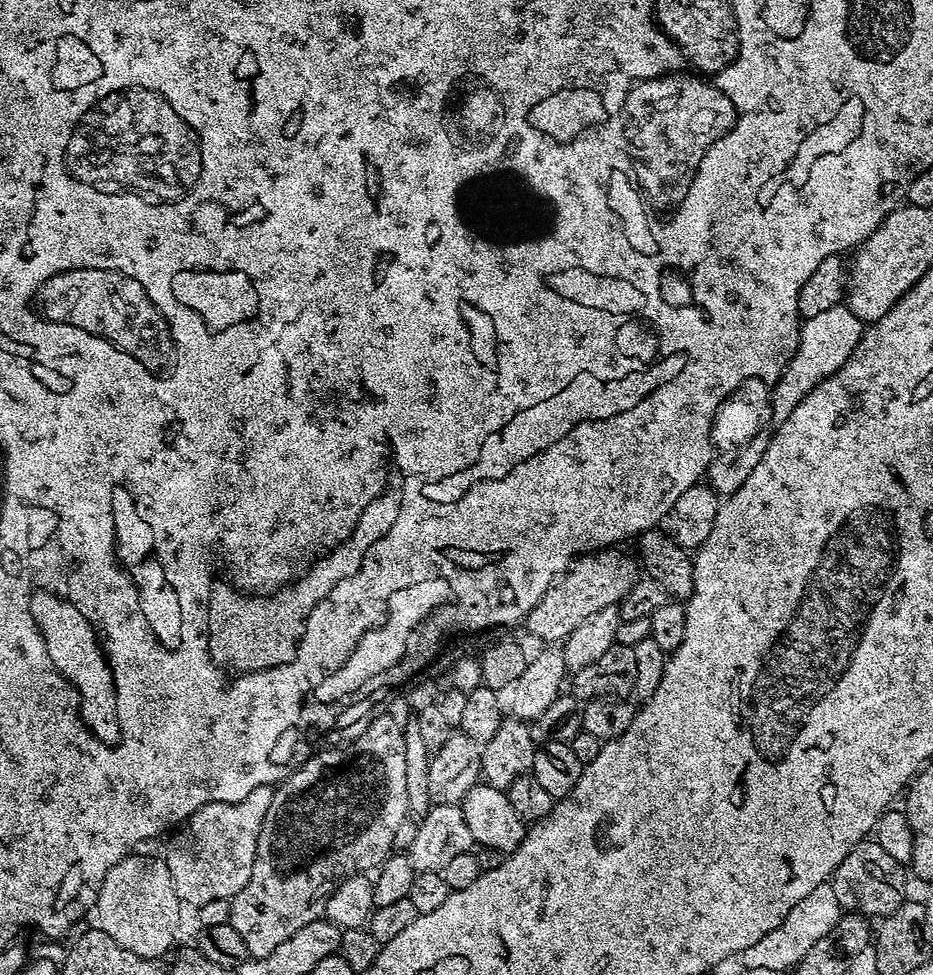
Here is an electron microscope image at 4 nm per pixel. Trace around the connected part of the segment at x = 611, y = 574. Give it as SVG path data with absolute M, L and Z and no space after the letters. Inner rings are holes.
M616 548L601 549L599 552L577 556L572 567L560 581L548 588L527 616L524 627L540 640L562 642L590 615L619 605L640 578L637 561L620 551Z

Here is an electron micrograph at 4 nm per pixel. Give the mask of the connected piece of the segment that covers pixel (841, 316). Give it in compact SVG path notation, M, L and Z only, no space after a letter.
M844 302L830 306L830 310L801 323L798 350L794 358L790 358L788 369L775 381L772 388L773 421L790 418L790 412L806 398L806 394L810 394L810 390L817 388L823 380L830 378L846 363L850 354L854 354L865 327Z

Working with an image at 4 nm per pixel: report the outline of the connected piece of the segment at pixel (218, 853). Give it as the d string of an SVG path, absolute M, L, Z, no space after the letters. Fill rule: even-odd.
M258 786L242 802L214 802L188 817L188 832L175 833L177 836L169 842L166 855L170 878L174 878L174 890L178 890L180 901L231 900L250 882L250 870L258 854L258 834L262 834L262 822L266 822L272 794L271 787Z

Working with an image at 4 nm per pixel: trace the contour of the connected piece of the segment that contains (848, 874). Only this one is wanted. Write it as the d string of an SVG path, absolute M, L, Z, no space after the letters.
M865 838L853 846L830 877L840 909L865 918L883 918L898 910L909 895L908 880L910 876L905 865L894 862L894 858L890 858L890 854L886 854L886 850L882 850L882 846L872 838Z

